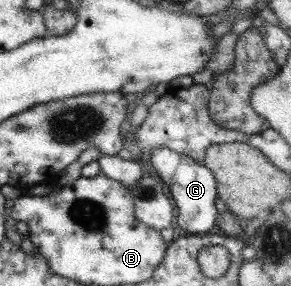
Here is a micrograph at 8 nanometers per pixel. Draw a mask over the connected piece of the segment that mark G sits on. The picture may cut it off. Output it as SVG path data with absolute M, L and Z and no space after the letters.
M167 147L155 148L147 154L143 163L153 169L157 178L161 179L171 189L171 197L179 209L179 227L193 235L209 233L217 226L219 215L215 201L217 201L217 183L213 173L203 164L196 163L187 155L179 155Z

